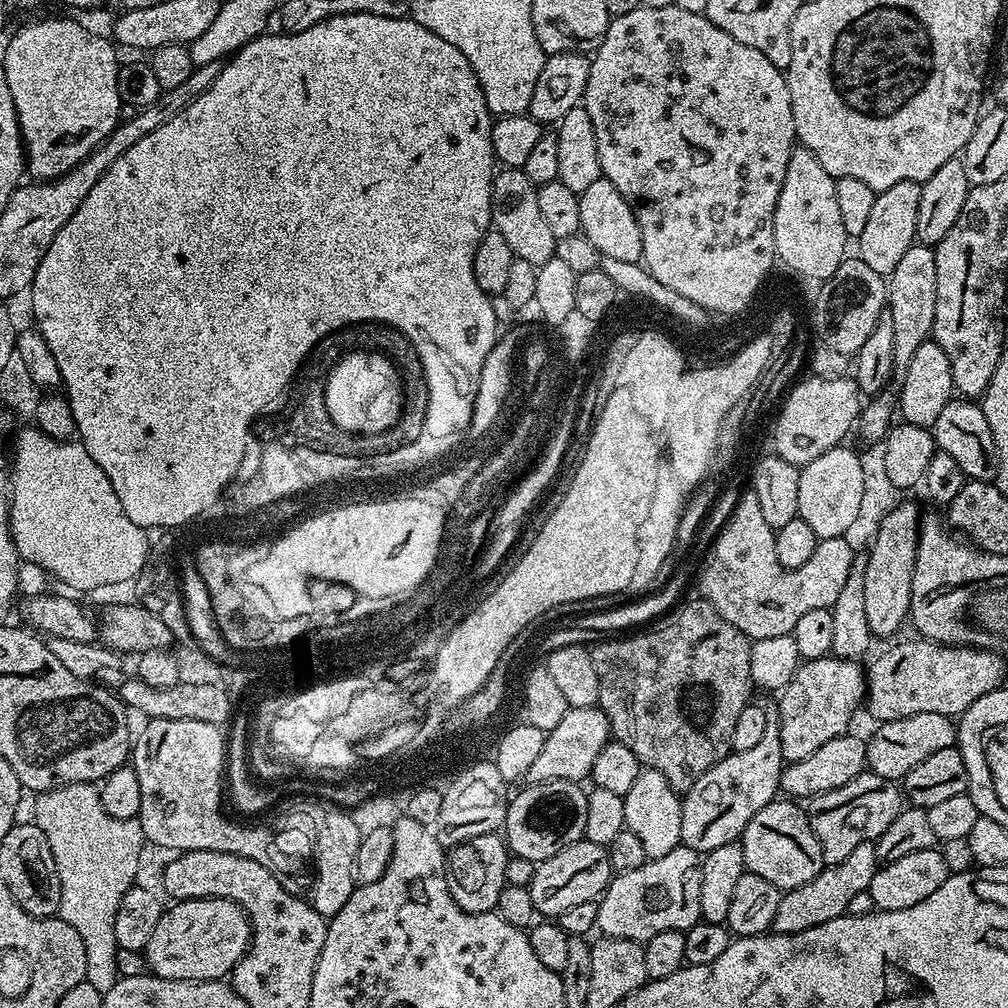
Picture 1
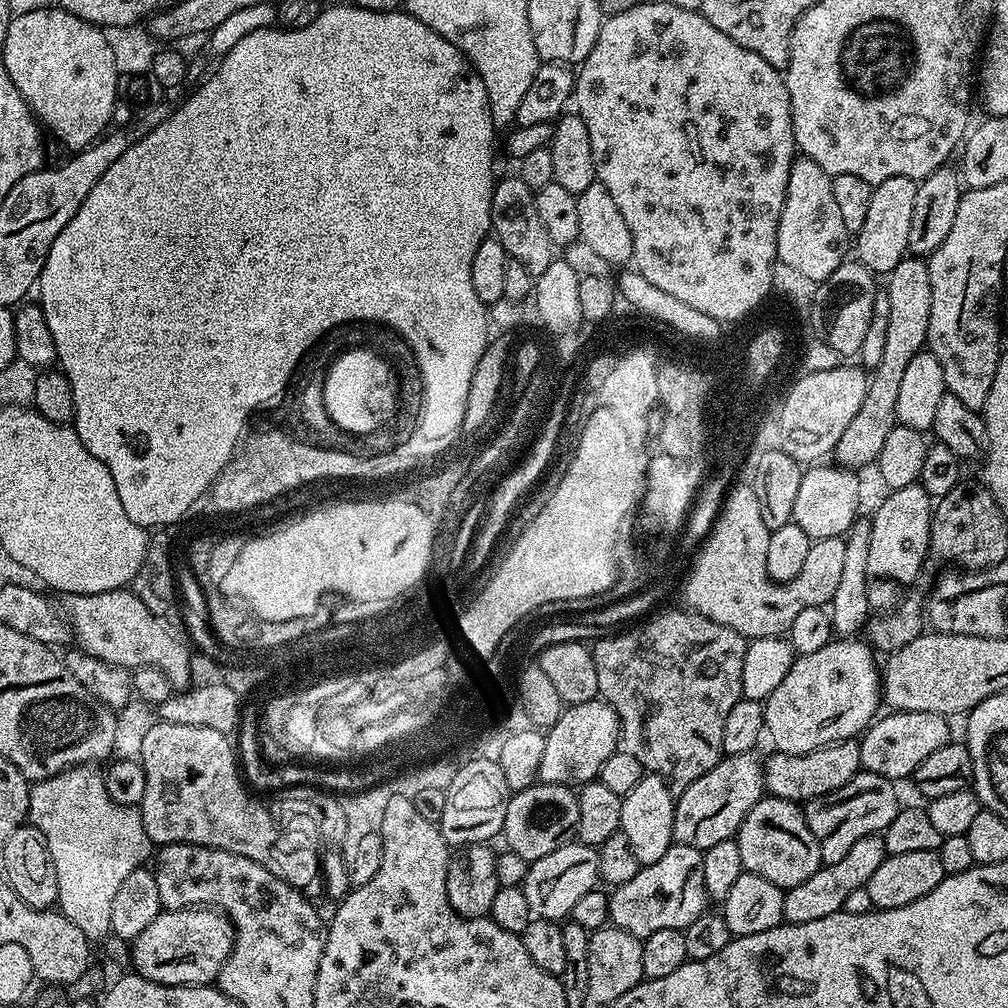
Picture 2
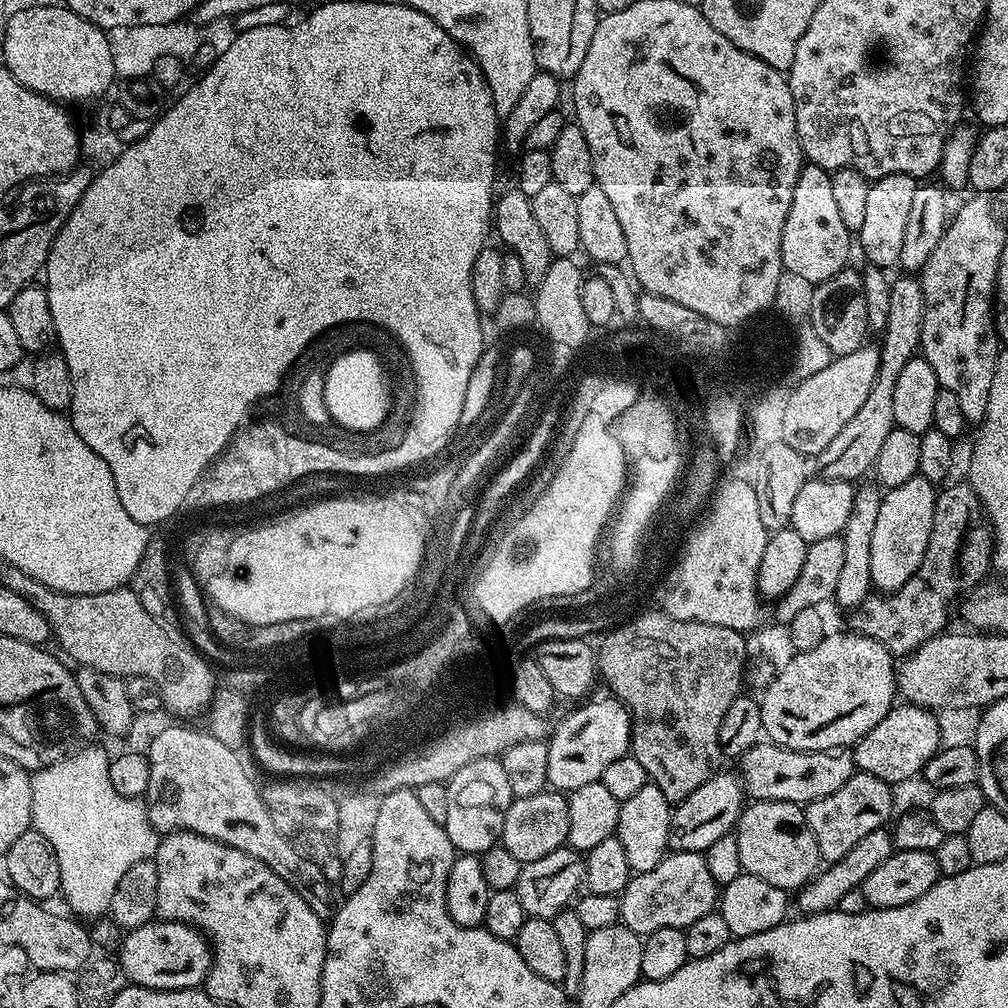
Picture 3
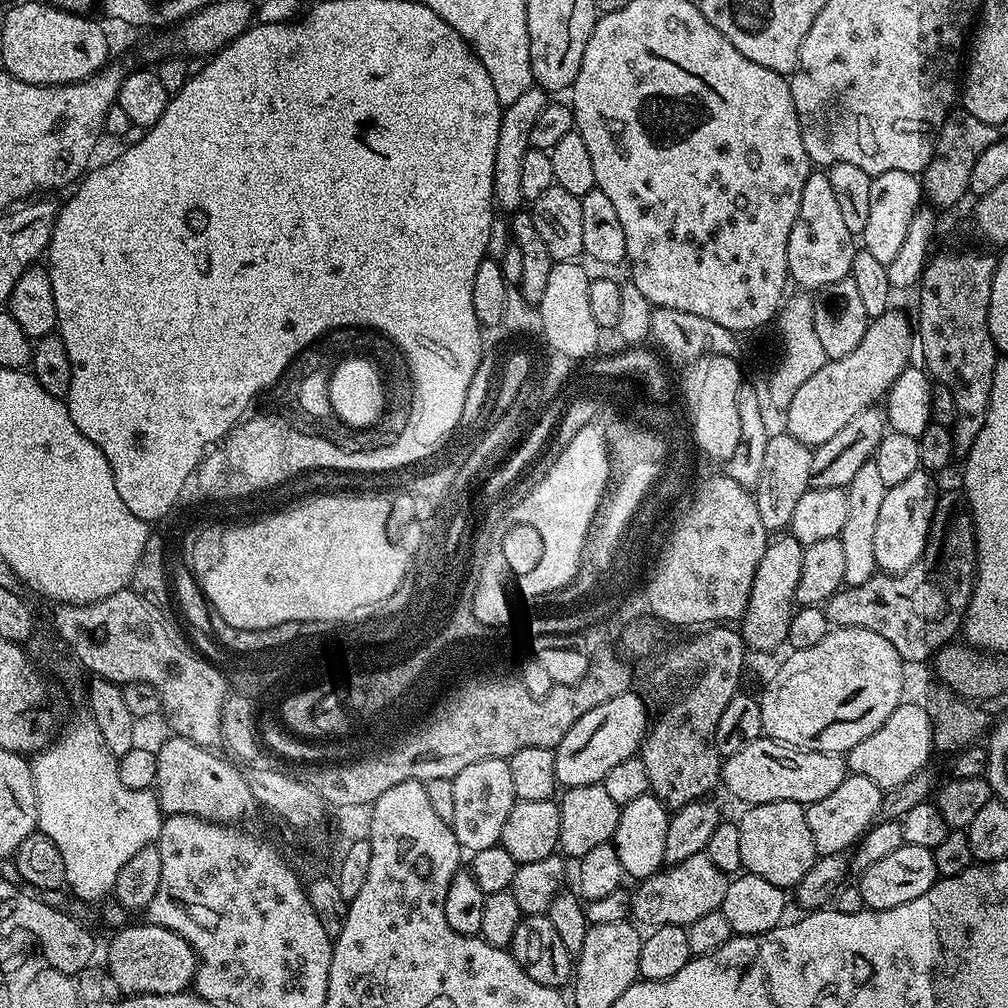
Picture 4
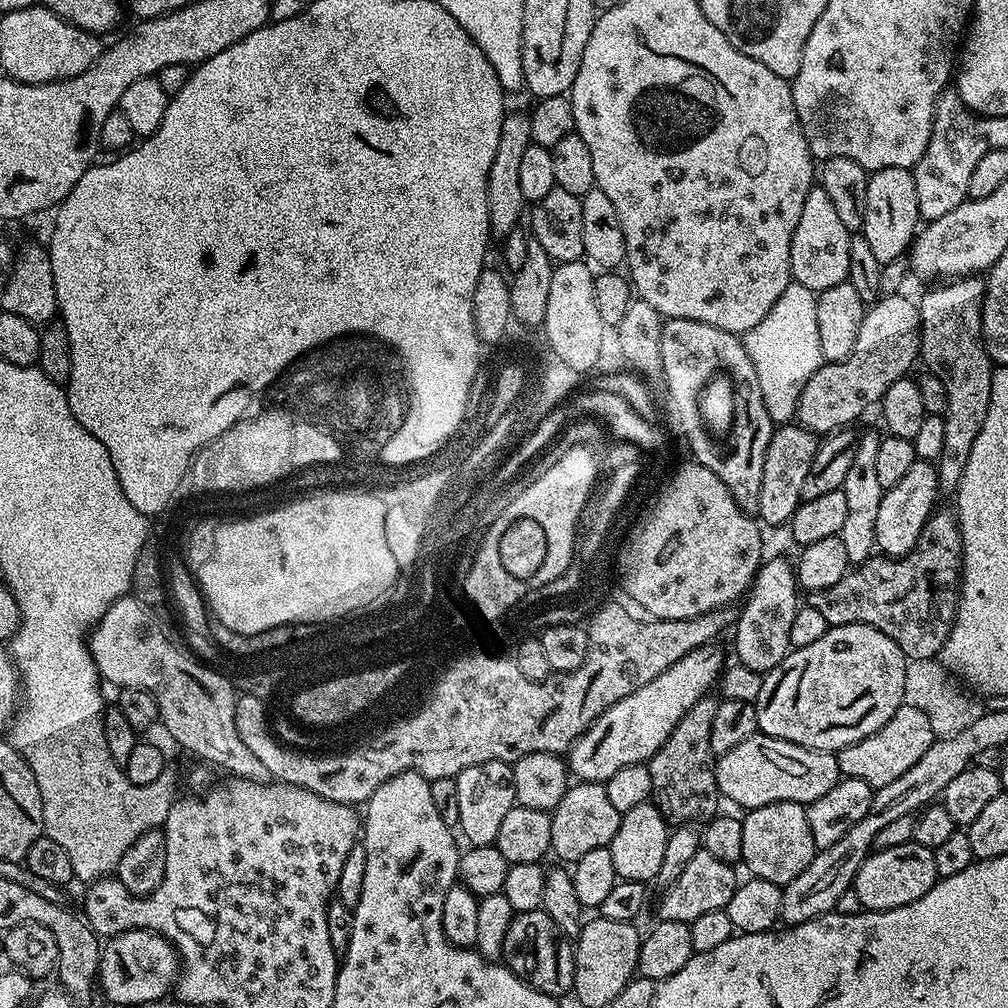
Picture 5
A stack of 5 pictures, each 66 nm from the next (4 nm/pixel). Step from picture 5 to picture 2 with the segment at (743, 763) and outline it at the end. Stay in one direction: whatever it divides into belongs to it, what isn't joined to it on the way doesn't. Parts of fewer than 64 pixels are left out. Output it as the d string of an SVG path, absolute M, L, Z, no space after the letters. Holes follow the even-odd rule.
M855 739L841 740L838 744L827 744L805 756L773 751L769 760L763 761L764 786L771 795L783 800L807 802L815 796L825 796L850 782L861 771L860 746Z

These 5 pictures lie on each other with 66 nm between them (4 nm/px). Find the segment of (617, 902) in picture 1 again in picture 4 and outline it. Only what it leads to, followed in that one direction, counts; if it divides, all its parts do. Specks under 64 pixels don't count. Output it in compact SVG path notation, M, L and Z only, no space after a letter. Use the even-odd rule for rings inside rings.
M703 852L686 858L686 862L678 862L663 870L647 876L639 881L632 892L632 916L641 925L683 924L687 926L694 918L702 918L702 914L710 914L720 909L722 898L726 898L726 886L729 877Z

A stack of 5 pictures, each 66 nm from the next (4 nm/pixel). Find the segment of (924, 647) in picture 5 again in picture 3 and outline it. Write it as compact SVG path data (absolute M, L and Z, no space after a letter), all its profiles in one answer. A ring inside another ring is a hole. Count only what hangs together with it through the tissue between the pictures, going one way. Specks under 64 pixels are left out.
M967 482L951 484L937 495L930 542L916 573L897 592L870 594L850 612L851 631L874 638L896 658L911 656L928 639L943 633L949 627L948 607L990 572L994 537L978 494Z

